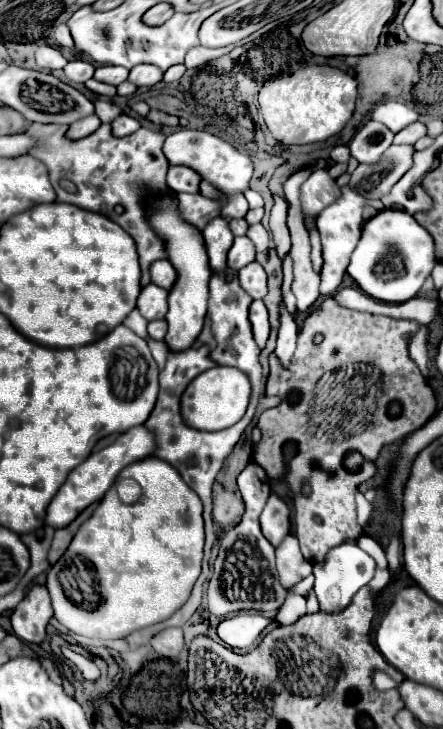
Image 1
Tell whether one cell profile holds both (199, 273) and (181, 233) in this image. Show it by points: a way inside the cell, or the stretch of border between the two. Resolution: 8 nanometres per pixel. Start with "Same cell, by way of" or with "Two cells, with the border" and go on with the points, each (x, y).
Same cell, by way of (188, 253)

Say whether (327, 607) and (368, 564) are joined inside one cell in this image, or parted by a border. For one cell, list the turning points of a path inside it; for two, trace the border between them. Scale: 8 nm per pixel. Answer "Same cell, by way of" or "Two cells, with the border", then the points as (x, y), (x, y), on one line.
Same cell, by way of (322, 594), (329, 581), (362, 557)

